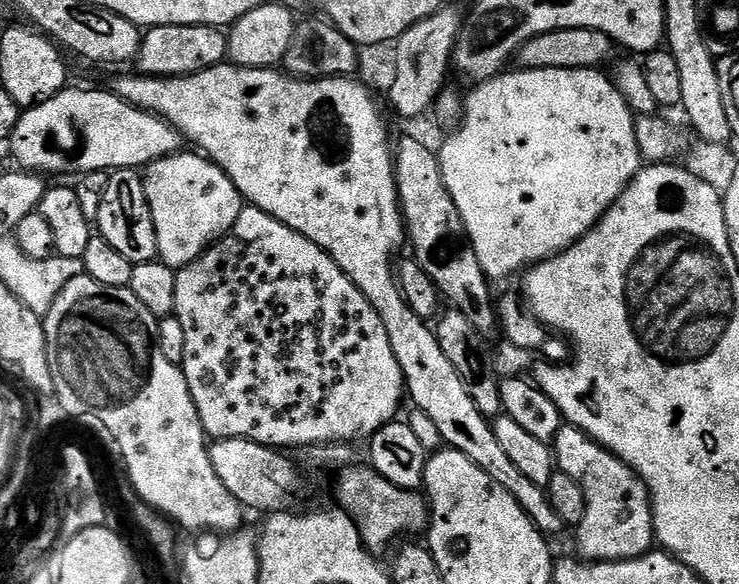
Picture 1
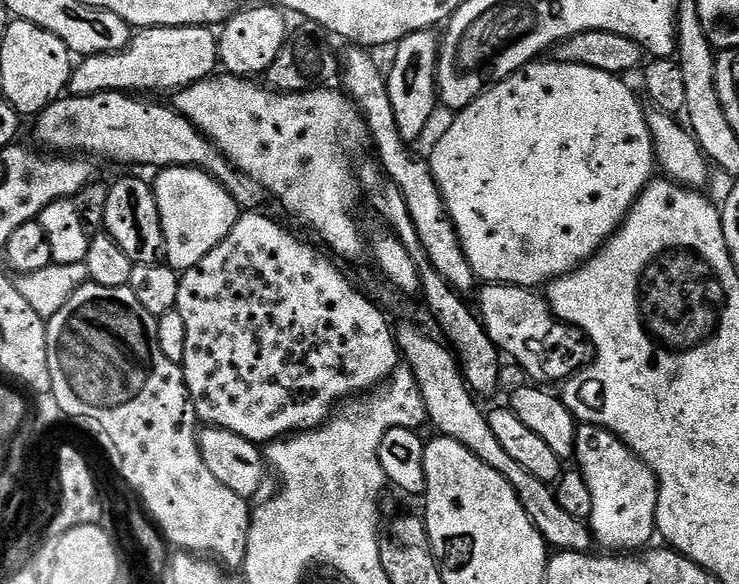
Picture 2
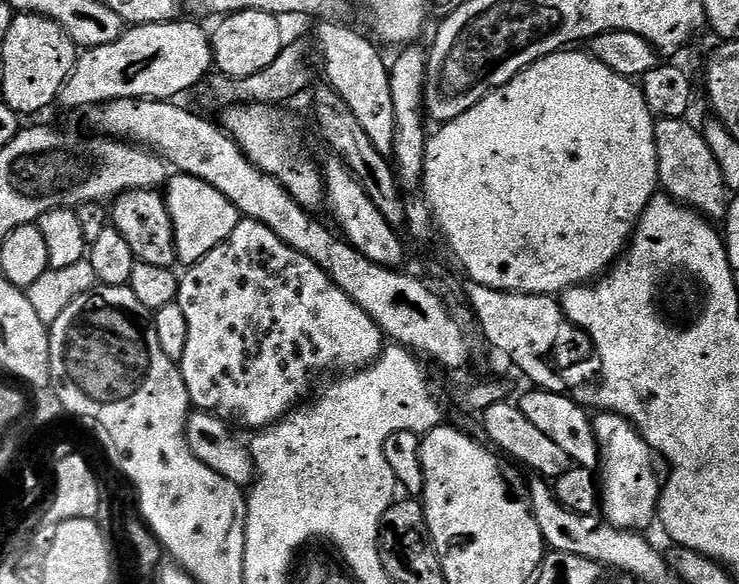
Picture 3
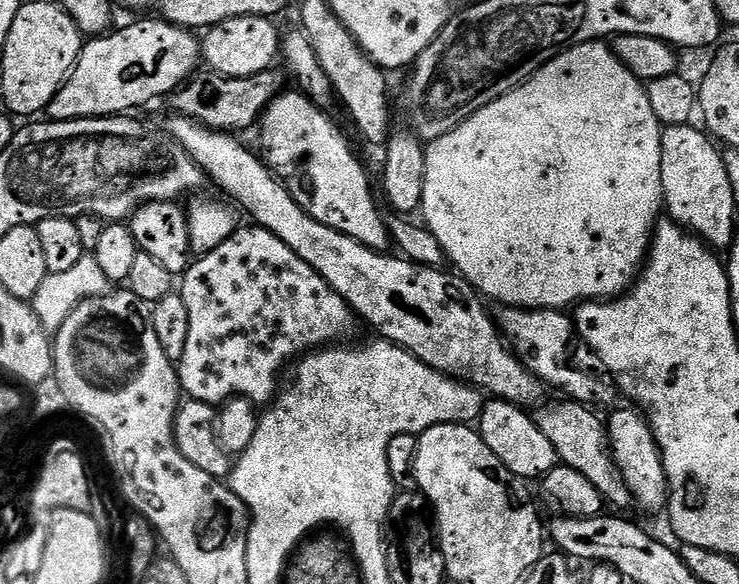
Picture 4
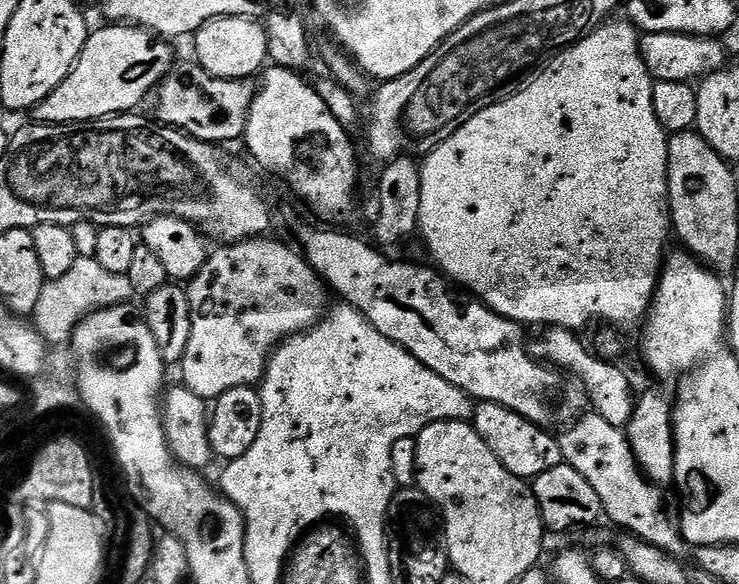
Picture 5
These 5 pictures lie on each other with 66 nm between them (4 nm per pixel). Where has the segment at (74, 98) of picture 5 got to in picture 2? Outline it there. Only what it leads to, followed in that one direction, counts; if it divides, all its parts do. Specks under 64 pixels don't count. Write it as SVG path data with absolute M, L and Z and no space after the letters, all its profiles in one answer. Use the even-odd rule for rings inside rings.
M211 27L195 28L146 28L137 31L127 46L120 52L107 52L97 56L85 56L73 67L67 91L73 96L97 96L100 92L125 94L152 94L168 92L190 86L199 80L207 80L217 71L220 59L218 36Z

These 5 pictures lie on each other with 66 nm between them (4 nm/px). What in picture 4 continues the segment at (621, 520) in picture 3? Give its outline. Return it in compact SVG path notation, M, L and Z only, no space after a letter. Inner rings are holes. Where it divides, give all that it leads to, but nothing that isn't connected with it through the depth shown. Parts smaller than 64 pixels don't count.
M624 406L621 412L607 417L606 431L616 469L628 487L631 499L636 500L648 512L656 512L665 507L668 502L668 475L664 469L664 459L660 456L660 448L648 425L648 418L643 412L632 406Z

